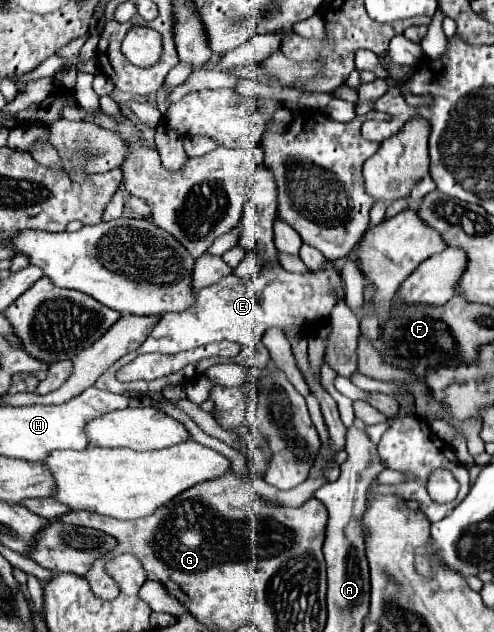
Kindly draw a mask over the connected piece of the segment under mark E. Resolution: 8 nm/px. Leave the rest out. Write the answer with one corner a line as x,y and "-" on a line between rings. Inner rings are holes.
328,263
326,269
320,273
306,273
306,275
294,275
294,273
284,271
282,267
264,269
264,271
260,269
258,277
252,281
246,281
246,283
248,285
244,285
244,281
238,281
236,275
230,275
230,277
224,277
216,285
210,285
210,287
198,291
196,303
192,305
192,309
186,309
182,313
166,313
162,317
162,321
154,325
152,333
140,345
140,349
120,357
102,377
98,377
94,387
110,391
110,393
138,391
138,383
124,385
120,381
116,381
116,377
114,377
118,367
130,363
136,355
150,353
150,351
160,351
160,353
170,355
170,353
188,351
188,349
194,349
200,345
208,345
214,341
226,341
226,339
230,339
242,347
240,353
232,359
232,363
244,365
246,369
252,369
252,367
262,369
270,359
268,349
262,343
262,335
268,327
286,329
296,323
298,325
302,325
302,323
316,325
320,319
330,315
330,311
338,303
340,291
342,291
340,275
334,269
334,263

